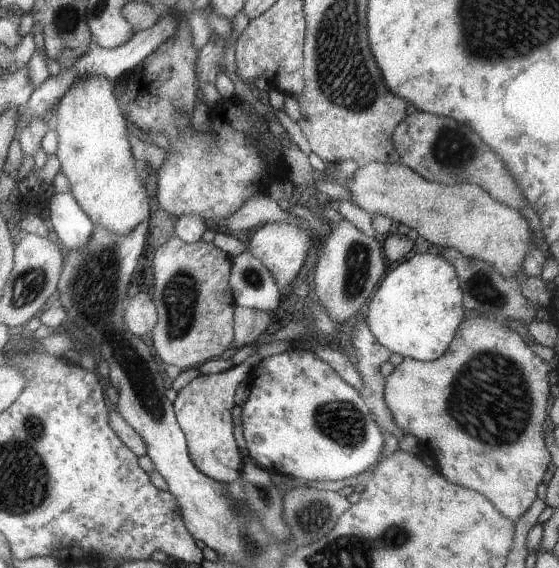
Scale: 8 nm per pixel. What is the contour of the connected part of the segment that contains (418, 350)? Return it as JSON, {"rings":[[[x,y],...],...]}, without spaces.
{"rings":[[[430,252],[418,254],[409,260],[404,260],[394,270],[388,272],[384,276],[384,280],[380,282],[380,286],[370,298],[364,312],[367,320],[367,325],[372,331],[372,334],[377,338],[377,341],[380,342],[382,346],[385,346],[391,353],[397,352],[402,354],[404,357],[410,357],[419,361],[433,361],[437,358],[440,358],[446,350],[448,350],[449,344],[454,338],[455,332],[457,331],[458,326],[463,321],[462,317],[464,316],[464,305],[463,305],[463,292],[460,288],[460,281],[457,277],[457,270],[454,268],[454,265],[451,262],[448,262],[442,255],[431,254]]]}

